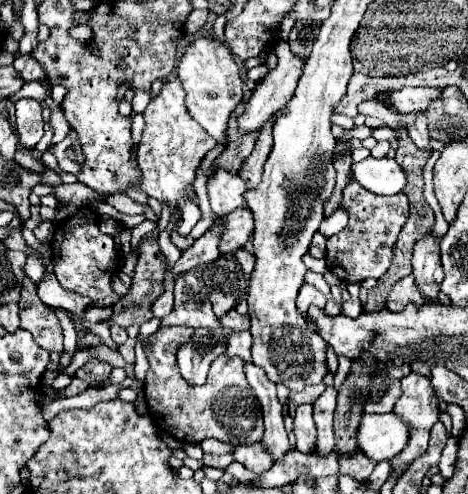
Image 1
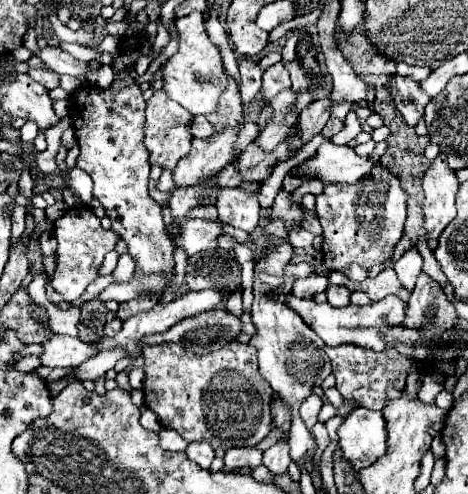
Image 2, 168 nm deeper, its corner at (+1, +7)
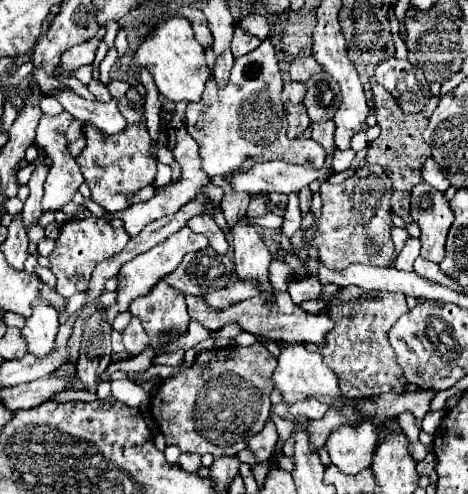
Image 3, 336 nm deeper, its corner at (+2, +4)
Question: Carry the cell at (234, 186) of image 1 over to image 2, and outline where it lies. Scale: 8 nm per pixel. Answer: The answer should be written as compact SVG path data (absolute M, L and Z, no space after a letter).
M222 187L216 195L216 209L218 217L224 223L240 227L244 231L254 231L258 227L262 211L258 203L258 193L248 193L240 187Z

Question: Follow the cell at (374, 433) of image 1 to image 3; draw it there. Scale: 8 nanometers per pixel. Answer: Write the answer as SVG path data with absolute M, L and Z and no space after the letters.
M363 422L361 428L339 426L331 432L325 448L329 452L331 464L335 464L345 474L357 474L363 468L371 466L375 452L375 426Z

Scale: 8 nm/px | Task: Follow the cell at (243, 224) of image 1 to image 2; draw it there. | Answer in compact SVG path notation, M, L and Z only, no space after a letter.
M186 219L182 223L182 235L176 241L178 247L184 247L188 255L194 255L204 249L216 249L218 247L218 237L224 233L222 231L224 223L220 219L210 221L210 219Z

